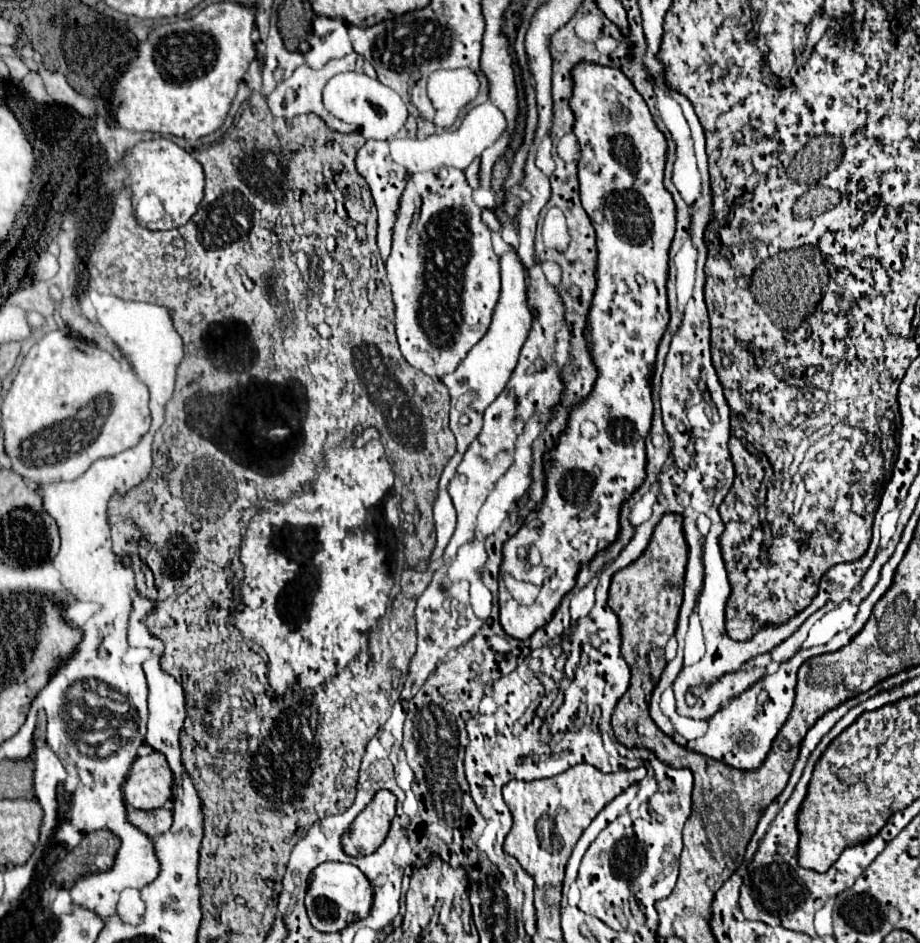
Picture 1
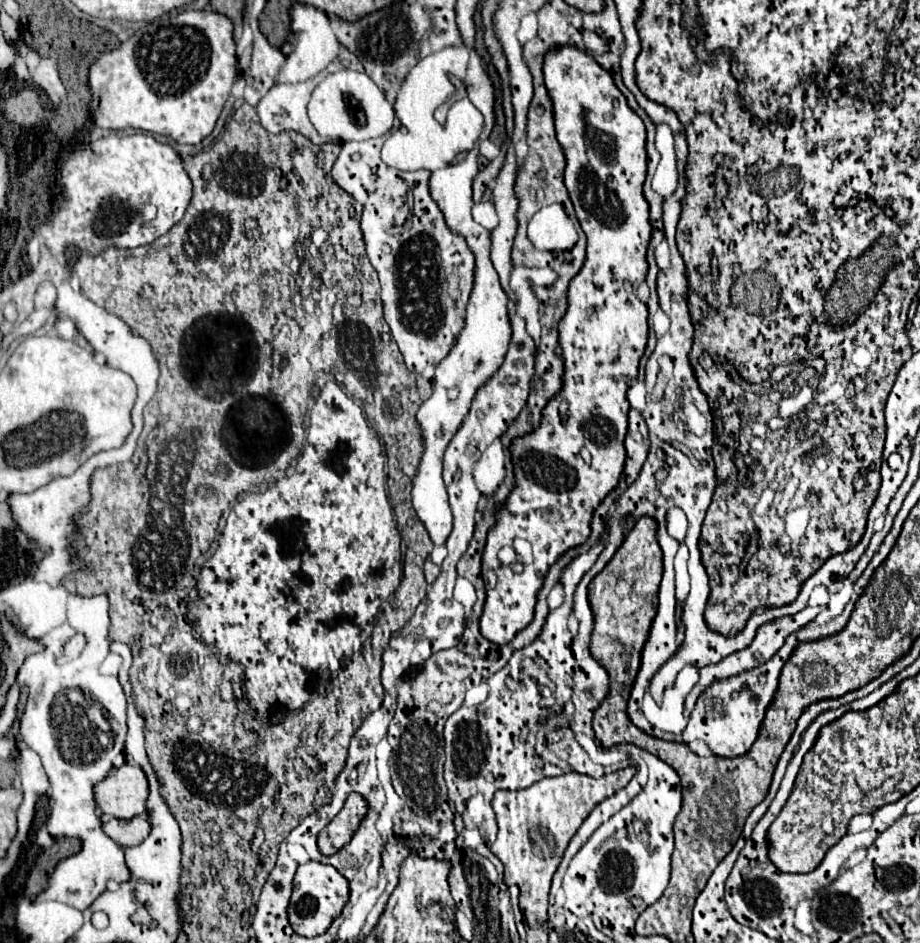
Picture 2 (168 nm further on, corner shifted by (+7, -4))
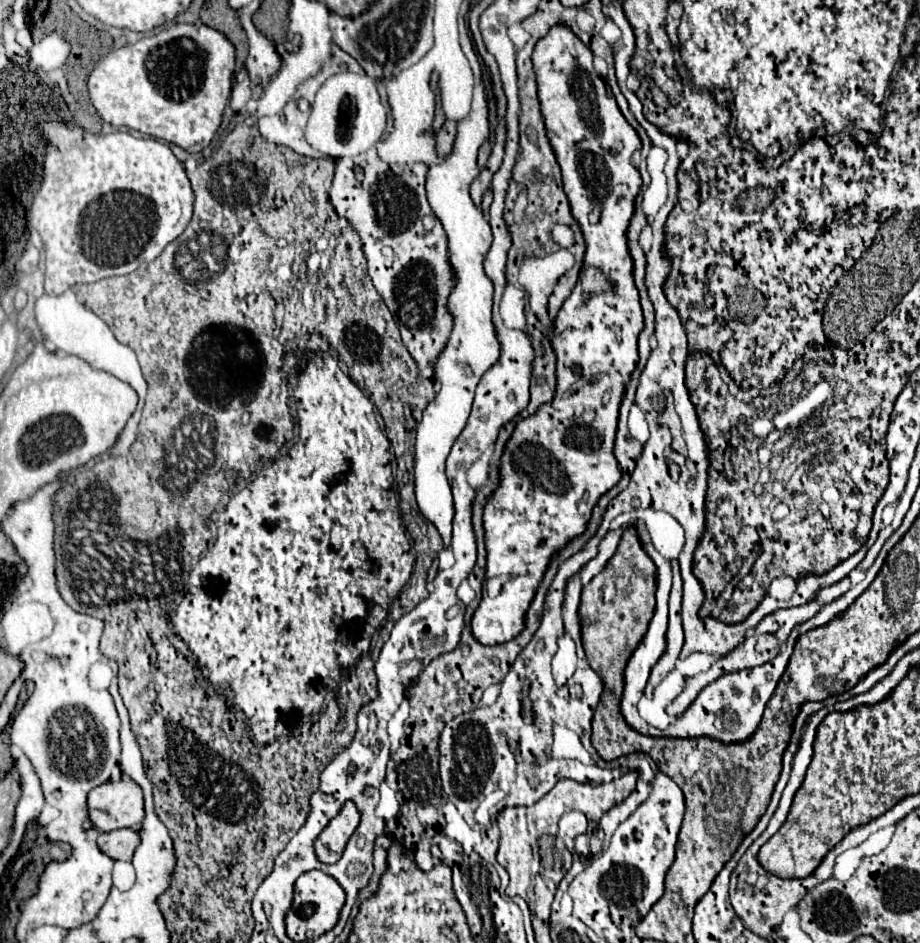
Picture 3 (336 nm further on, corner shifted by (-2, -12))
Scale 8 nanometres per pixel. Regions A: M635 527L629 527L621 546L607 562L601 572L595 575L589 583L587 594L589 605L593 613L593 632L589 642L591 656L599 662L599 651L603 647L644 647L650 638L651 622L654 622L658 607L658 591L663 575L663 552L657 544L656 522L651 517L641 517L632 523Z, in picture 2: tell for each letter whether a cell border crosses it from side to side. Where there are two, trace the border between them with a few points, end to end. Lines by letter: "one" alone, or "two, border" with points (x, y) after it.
A: one

